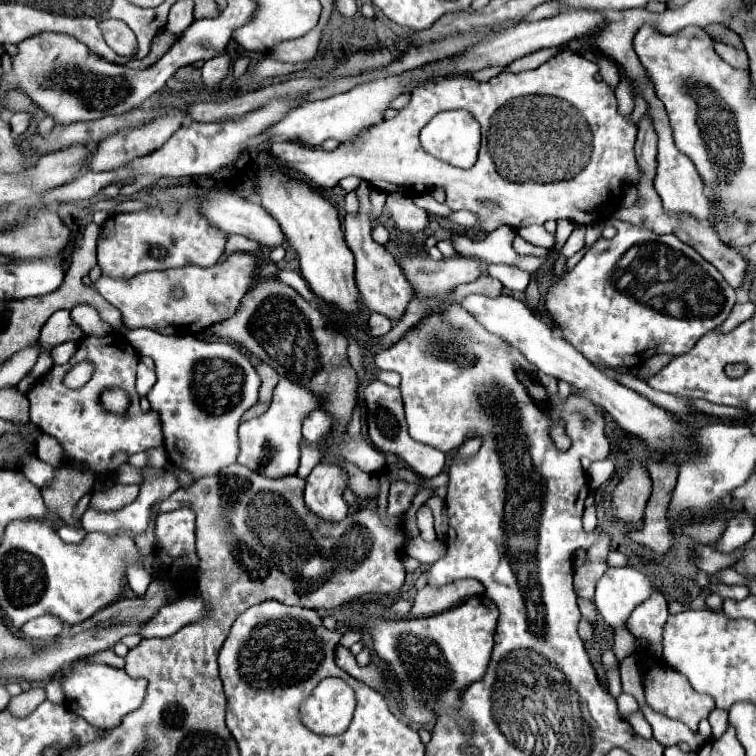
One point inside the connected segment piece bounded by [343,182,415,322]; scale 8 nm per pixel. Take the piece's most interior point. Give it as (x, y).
(383, 288)

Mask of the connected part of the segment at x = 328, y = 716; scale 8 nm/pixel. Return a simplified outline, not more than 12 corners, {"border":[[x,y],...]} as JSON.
{"border":[[323,678],[301,704],[315,734],[343,734],[355,692]]}

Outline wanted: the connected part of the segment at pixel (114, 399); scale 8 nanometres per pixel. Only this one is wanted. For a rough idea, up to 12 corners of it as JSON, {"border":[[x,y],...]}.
{"border":[[107,390],[103,404],[107,410],[123,410],[127,394],[121,390]]}

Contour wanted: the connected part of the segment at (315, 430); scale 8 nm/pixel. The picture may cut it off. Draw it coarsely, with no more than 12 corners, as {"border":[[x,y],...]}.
{"border":[[325,410],[303,422],[303,438],[319,444],[335,426]]}

